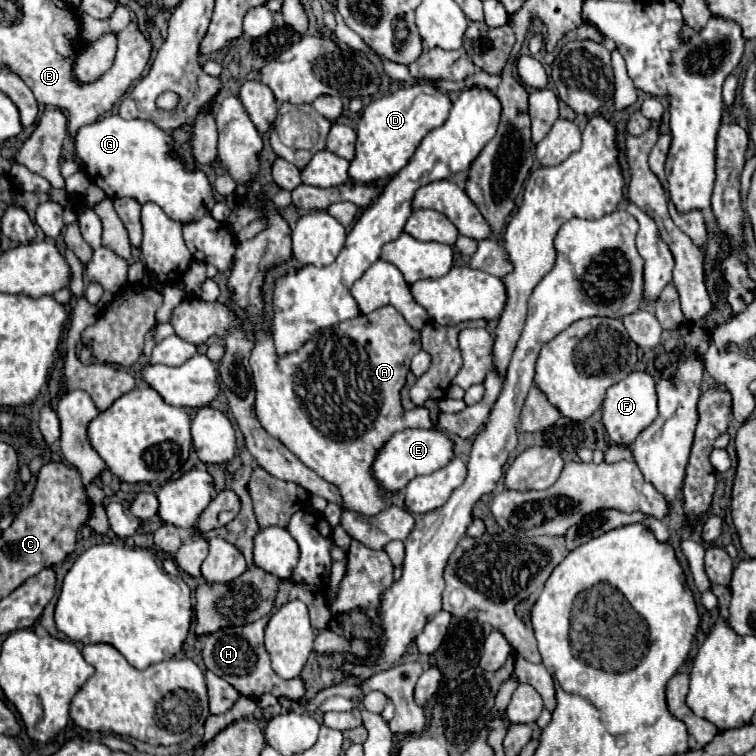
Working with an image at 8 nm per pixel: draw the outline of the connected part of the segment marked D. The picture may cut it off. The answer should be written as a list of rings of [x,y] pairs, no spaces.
[[[414,83],[400,87],[396,93],[374,99],[362,113],[358,123],[356,157],[350,163],[350,177],[360,183],[376,183],[392,177],[408,165],[424,135],[440,127],[450,113],[452,101],[448,93],[440,91],[434,83]]]

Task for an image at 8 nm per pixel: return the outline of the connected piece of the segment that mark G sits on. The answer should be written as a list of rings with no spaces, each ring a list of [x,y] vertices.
[[[120,115],[100,117],[84,125],[74,137],[76,155],[90,181],[98,185],[108,197],[132,197],[138,203],[156,203],[162,211],[180,223],[190,223],[210,213],[214,205],[212,187],[202,171],[186,171],[186,167],[172,155],[168,133],[160,131],[152,121],[122,119]]]

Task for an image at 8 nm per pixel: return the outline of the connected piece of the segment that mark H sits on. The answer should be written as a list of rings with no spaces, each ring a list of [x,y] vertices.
[[[268,617],[258,619],[256,623],[244,625],[244,627],[230,627],[230,629],[220,629],[216,633],[210,633],[202,637],[204,641],[204,665],[226,679],[240,695],[258,699],[262,693],[272,693],[276,697],[286,695],[290,699],[300,699],[304,695],[304,683],[300,679],[290,679],[284,681],[280,679],[272,667],[270,667],[270,657],[268,651],[264,649],[264,627],[266,627]]]

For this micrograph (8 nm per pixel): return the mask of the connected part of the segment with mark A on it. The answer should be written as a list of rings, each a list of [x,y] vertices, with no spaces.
[[[380,307],[368,315],[360,315],[356,319],[350,319],[350,321],[342,321],[336,325],[336,329],[324,329],[320,331],[320,345],[304,345],[298,353],[292,353],[292,355],[286,355],[284,359],[278,359],[276,357],[276,351],[274,351],[274,343],[272,339],[258,329],[256,333],[256,343],[254,343],[254,349],[252,349],[252,357],[250,357],[250,363],[252,363],[252,371],[254,371],[254,385],[256,385],[256,415],[262,423],[262,427],[276,439],[280,439],[306,467],[310,467],[312,471],[316,471],[324,481],[330,481],[338,487],[340,495],[342,495],[342,503],[328,503],[326,509],[324,509],[324,519],[336,527],[340,523],[340,517],[342,517],[342,511],[344,509],[350,509],[350,511],[356,511],[356,513],[362,513],[362,515],[378,515],[380,511],[386,511],[388,509],[388,501],[382,493],[382,489],[378,487],[376,479],[372,477],[370,473],[370,465],[378,453],[378,449],[396,433],[396,431],[404,431],[408,427],[420,427],[420,429],[430,429],[432,423],[430,423],[429,411],[425,407],[415,407],[412,410],[402,409],[402,403],[400,403],[400,389],[404,387],[406,383],[406,375],[410,371],[410,359],[420,351],[420,333],[418,331],[412,331],[412,327],[408,327],[406,319],[394,309],[394,307]]]

